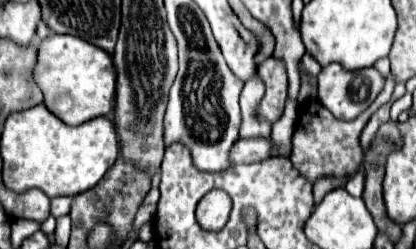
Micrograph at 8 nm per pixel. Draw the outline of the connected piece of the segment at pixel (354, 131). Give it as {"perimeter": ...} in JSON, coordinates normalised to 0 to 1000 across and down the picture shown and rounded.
{"perimeter":[[[933,297],[933,337],[923,345],[923,361],[909,378],[909,394],[851,482],[813,482],[803,466],[793,466],[793,450],[784,434],[774,434],[774,418],[764,402],[745,402],[745,410],[726,410],[716,426],[721,458],[716,458],[716,498],[707,522],[707,554],[702,554],[702,659],[707,675],[716,675],[745,731],[760,731],[769,707],[832,707],[837,691],[846,691],[865,643],[870,643],[870,602],[865,602],[865,530],[875,522],[880,490],[889,482],[889,466],[938,402],[942,361],[952,345],[952,321],[942,297]]]}

